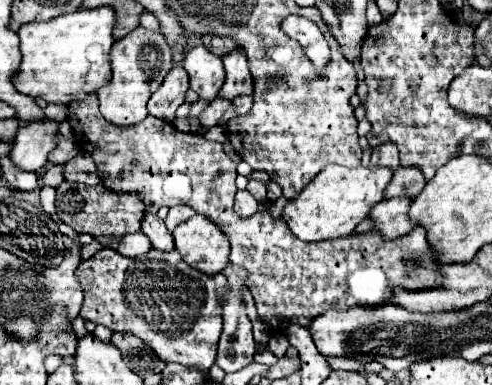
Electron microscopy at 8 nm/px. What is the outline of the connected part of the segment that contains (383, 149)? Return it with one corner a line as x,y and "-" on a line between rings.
384,142
380,146
374,148
372,152
372,158
370,158
370,164
374,166
388,166
388,168
398,168
400,162
398,162
398,148
394,142

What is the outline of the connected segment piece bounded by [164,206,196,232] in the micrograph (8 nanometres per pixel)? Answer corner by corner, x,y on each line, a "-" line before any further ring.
174,206
174,208
170,208
170,212
168,212
168,216
166,216
166,226
168,226
168,230
172,232
180,222
184,222
184,220
188,220
190,216
194,216
196,212
190,208
190,206

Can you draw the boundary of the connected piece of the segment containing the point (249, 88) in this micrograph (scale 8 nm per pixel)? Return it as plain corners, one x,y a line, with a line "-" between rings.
238,48
230,56
224,56
224,68
226,68
226,80
218,92
220,98
234,100
236,96
252,96
254,92
254,80
248,70
248,60
246,54

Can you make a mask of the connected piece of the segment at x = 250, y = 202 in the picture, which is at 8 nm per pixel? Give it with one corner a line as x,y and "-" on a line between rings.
238,190
234,210
236,210
240,216
252,216
252,214
258,210
258,200
256,200
254,196
250,196
248,190

